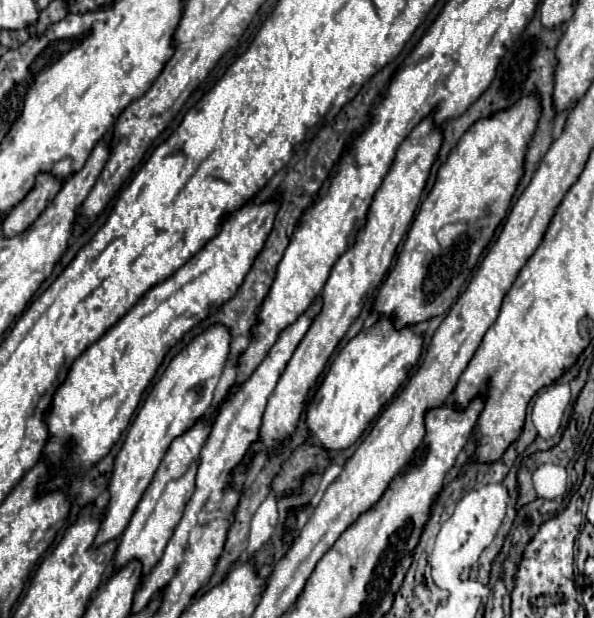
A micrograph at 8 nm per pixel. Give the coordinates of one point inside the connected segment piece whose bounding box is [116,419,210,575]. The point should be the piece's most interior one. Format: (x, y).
(160, 509)

